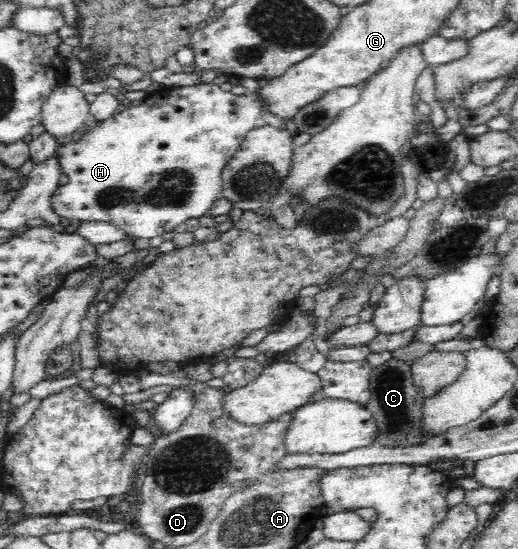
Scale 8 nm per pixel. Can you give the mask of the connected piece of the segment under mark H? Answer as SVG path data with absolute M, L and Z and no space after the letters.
M199 84L199 86L185 87L164 87L158 91L148 93L139 106L128 107L125 103L124 110L114 112L111 116L98 121L95 127L91 127L89 131L78 142L64 142L62 140L61 147L61 165L63 165L62 183L53 194L53 209L57 211L60 217L75 218L80 221L109 221L123 229L129 237L133 238L153 238L153 236L161 236L165 232L175 230L185 220L189 218L201 218L208 214L211 206L222 198L222 168L227 161L238 151L241 143L245 141L247 134L254 130L259 124L261 115L269 112L269 101L265 95L261 93L253 93L241 89L234 91L222 91L219 85Z

